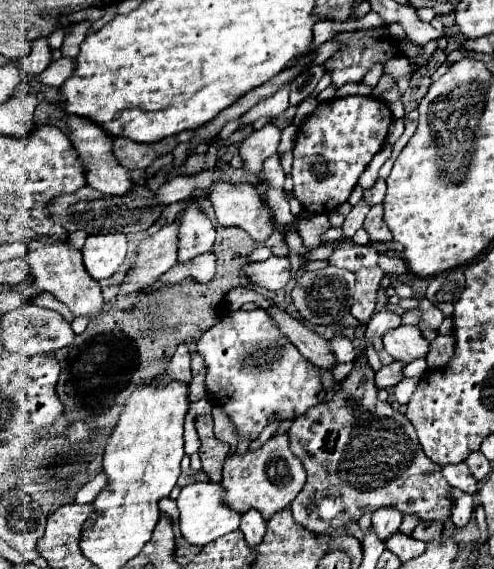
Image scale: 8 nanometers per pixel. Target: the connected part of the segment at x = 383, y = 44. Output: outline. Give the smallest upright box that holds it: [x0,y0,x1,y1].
[323,33,399,89]

